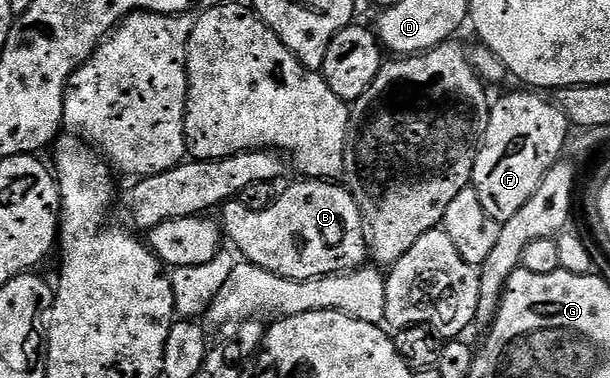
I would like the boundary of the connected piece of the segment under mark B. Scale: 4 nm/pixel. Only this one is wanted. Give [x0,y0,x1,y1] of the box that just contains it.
[221,178,369,280]

